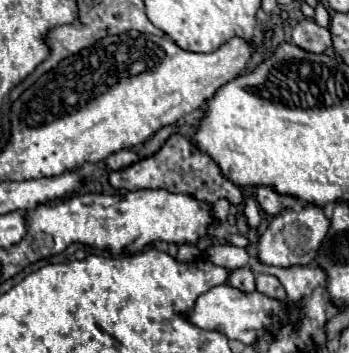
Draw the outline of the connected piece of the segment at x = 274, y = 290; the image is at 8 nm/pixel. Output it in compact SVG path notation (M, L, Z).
M258 274L256 276L256 290L268 298L274 298L274 300L280 300L284 302L286 300L286 292L280 284L280 280L276 276L270 276L270 274Z

